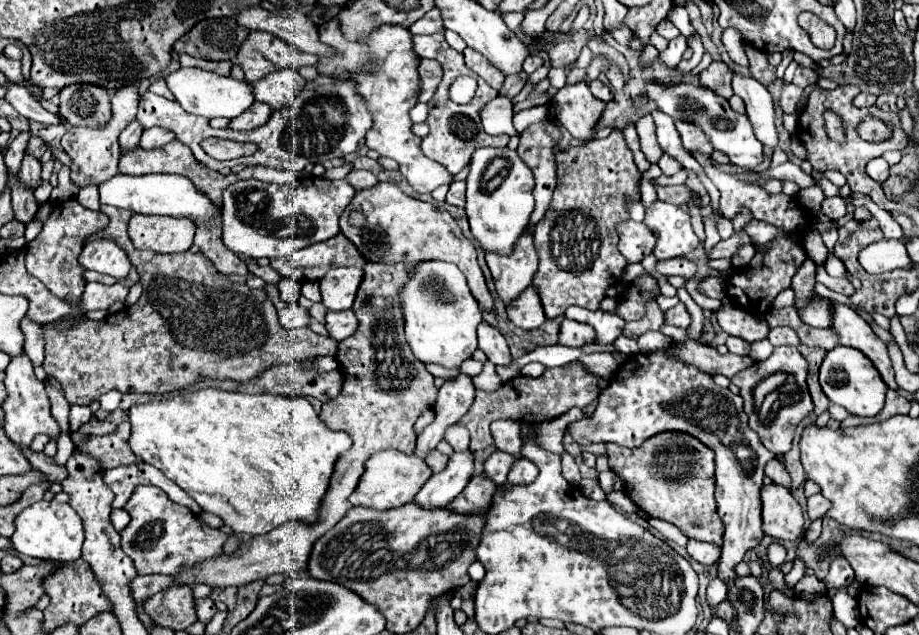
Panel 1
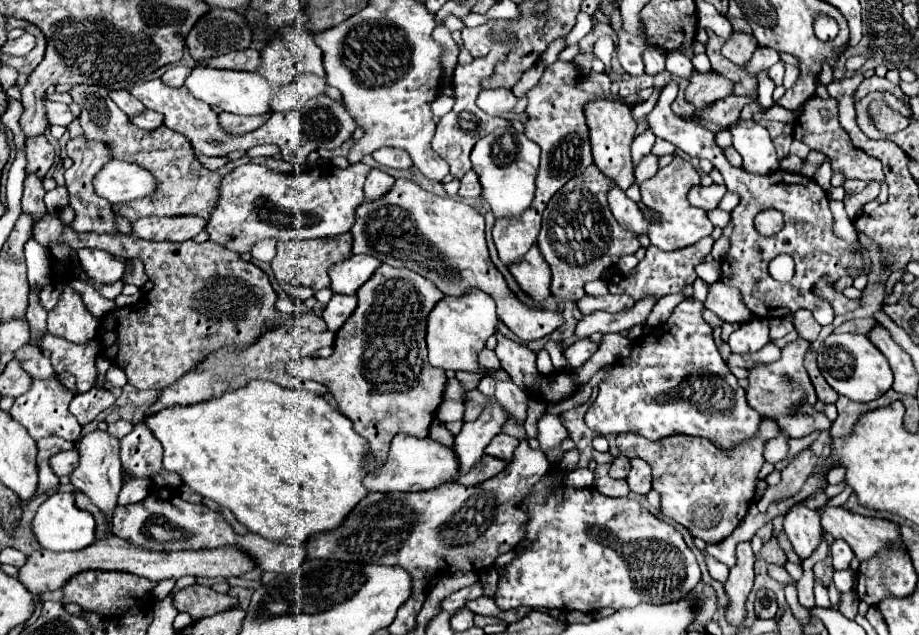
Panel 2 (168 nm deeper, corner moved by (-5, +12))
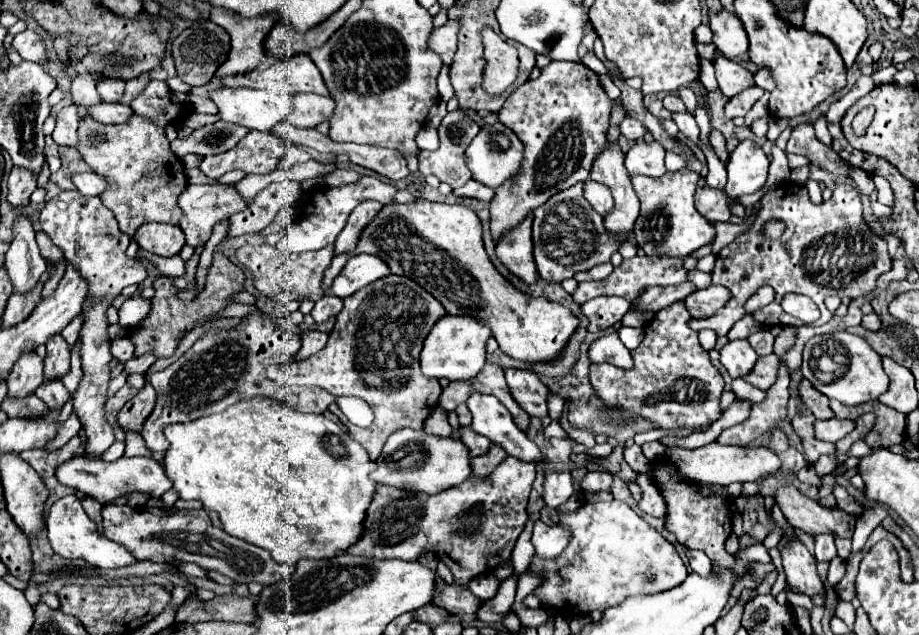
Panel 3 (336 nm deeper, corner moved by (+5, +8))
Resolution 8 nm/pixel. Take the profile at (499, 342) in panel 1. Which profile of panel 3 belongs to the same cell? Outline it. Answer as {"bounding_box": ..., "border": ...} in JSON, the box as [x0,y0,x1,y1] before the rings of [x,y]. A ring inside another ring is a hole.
{"bounding_box":[506,370,550,418],"border":[[[506,370],[506,382],[516,402],[536,418],[548,416],[548,394],[550,390],[540,382],[534,372],[528,370]]]}

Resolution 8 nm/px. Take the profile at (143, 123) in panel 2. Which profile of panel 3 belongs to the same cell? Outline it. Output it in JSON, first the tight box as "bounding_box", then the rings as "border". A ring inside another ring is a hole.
{"bounding_box":[84,104,132,124],"border":[[[94,104],[84,108],[84,112],[88,116],[92,116],[96,122],[100,124],[122,124],[124,120],[128,120],[128,116],[132,116],[132,108],[124,106],[124,104]]]}

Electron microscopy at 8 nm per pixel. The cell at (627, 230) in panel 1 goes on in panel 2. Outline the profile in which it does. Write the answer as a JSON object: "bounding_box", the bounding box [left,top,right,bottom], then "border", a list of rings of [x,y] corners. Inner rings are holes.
{"bounding_box":[608,186,652,236],"border":[[[618,186],[612,188],[612,190],[608,192],[608,204],[610,204],[610,208],[612,208],[614,218],[618,220],[618,224],[620,224],[622,228],[626,228],[628,232],[632,232],[632,234],[636,234],[636,236],[642,236],[642,234],[648,232],[648,226],[650,226],[652,222],[644,216],[644,212],[640,210],[640,206],[638,206],[636,202],[632,202],[632,200],[624,194],[624,190],[620,190]]]}

